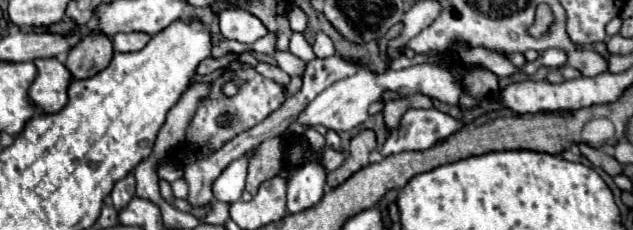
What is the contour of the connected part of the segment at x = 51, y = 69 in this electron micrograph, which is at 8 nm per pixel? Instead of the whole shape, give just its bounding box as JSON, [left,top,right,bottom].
[30,57,70,113]

